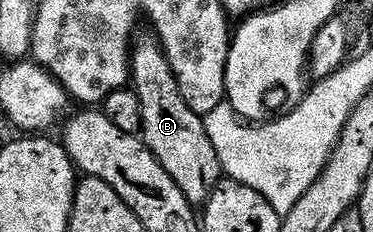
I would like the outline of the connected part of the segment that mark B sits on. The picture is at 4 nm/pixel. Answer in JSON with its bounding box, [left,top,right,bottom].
[130,29,221,208]

